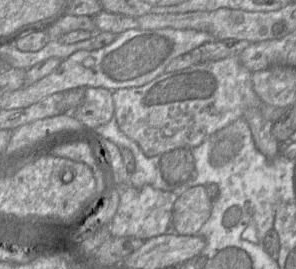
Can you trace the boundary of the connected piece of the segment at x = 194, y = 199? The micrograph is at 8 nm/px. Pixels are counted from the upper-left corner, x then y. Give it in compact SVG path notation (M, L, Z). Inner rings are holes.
M193 186L174 202L171 230L180 235L197 235L211 214L212 200L205 186Z

